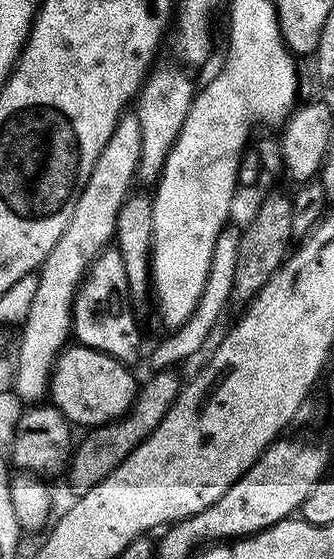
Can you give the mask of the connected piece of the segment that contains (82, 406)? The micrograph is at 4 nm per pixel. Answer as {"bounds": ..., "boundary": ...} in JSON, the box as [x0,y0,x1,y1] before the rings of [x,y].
{"bounds":[47,343,139,430],"boundary":[[[74,343],[61,349],[53,365],[53,375],[49,377],[47,396],[70,425],[77,427],[78,424],[82,430],[90,430],[122,419],[132,407],[138,389],[139,383],[126,361]]]}

